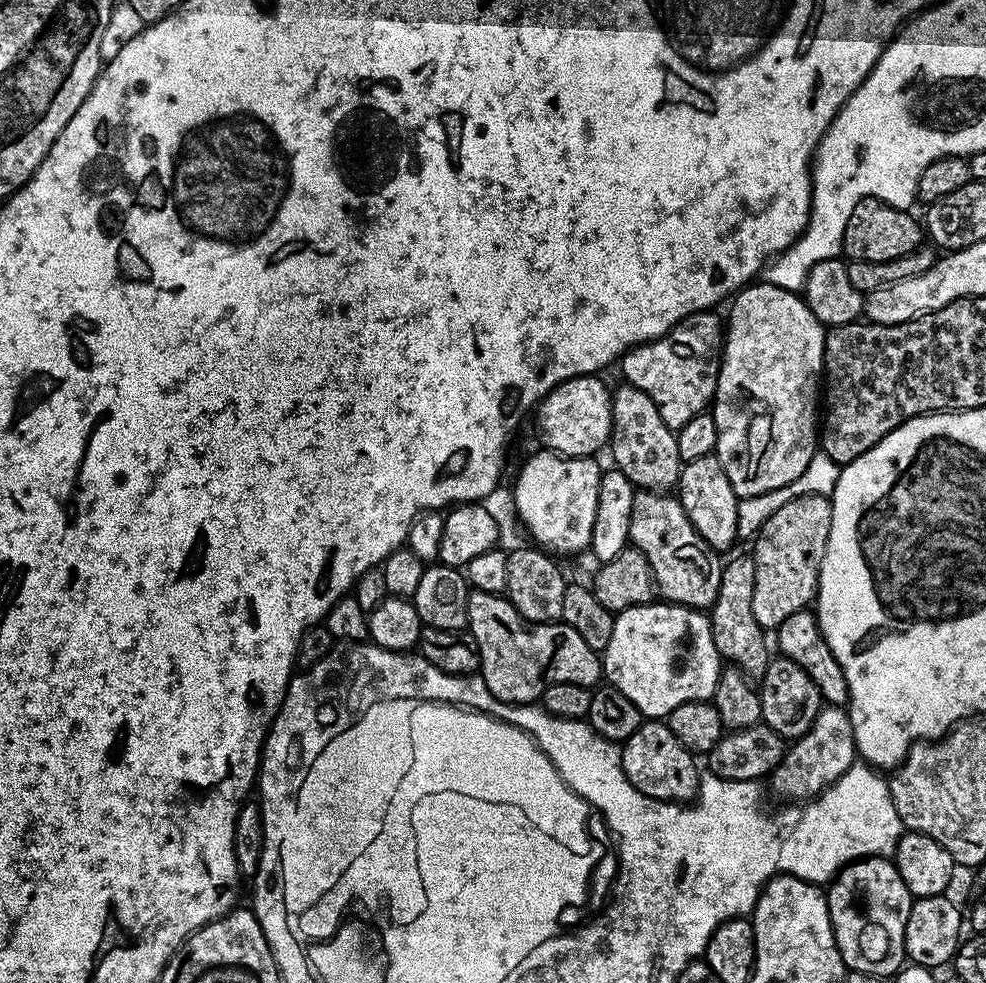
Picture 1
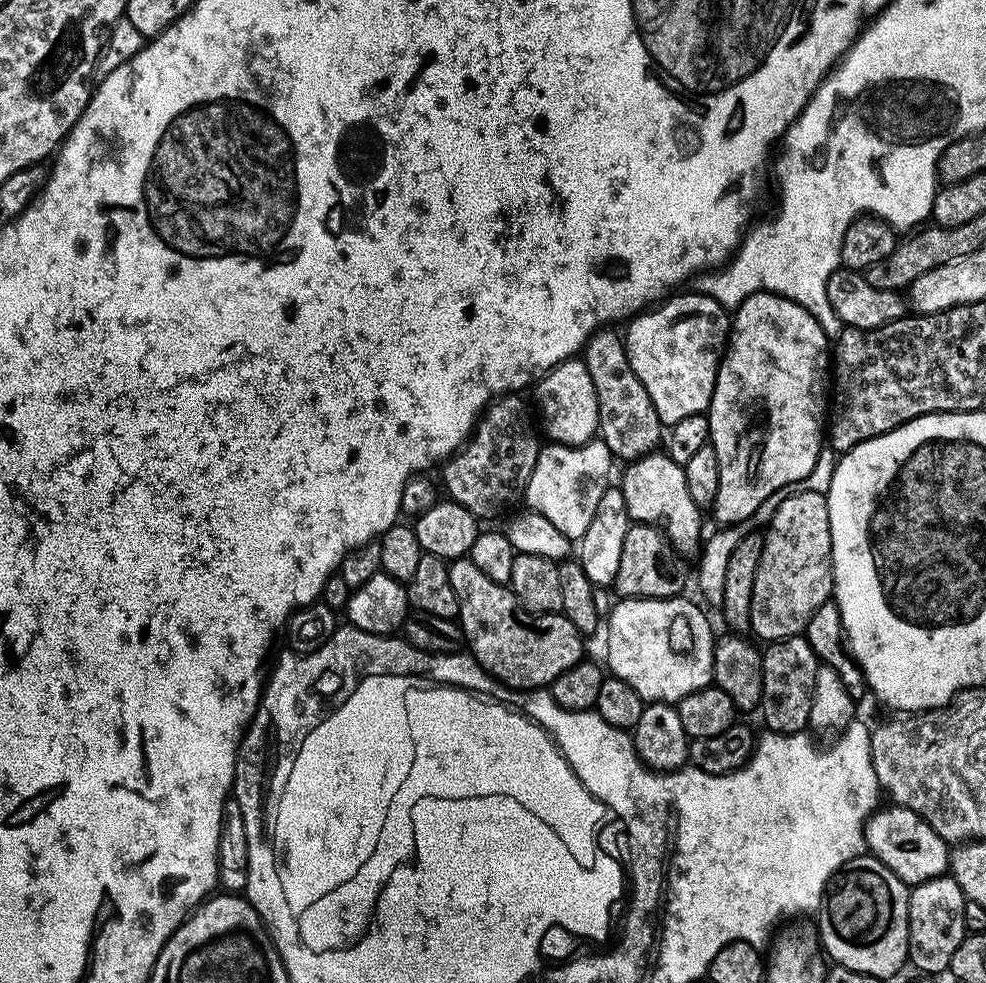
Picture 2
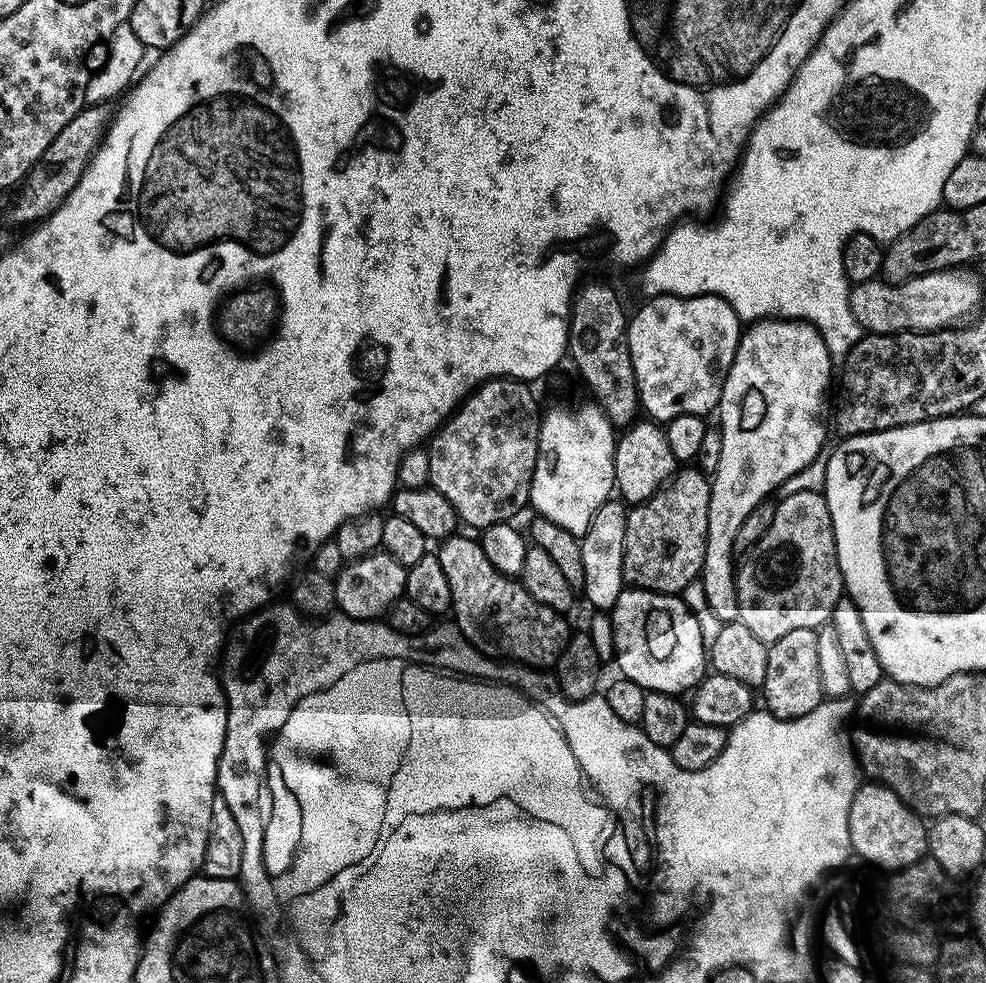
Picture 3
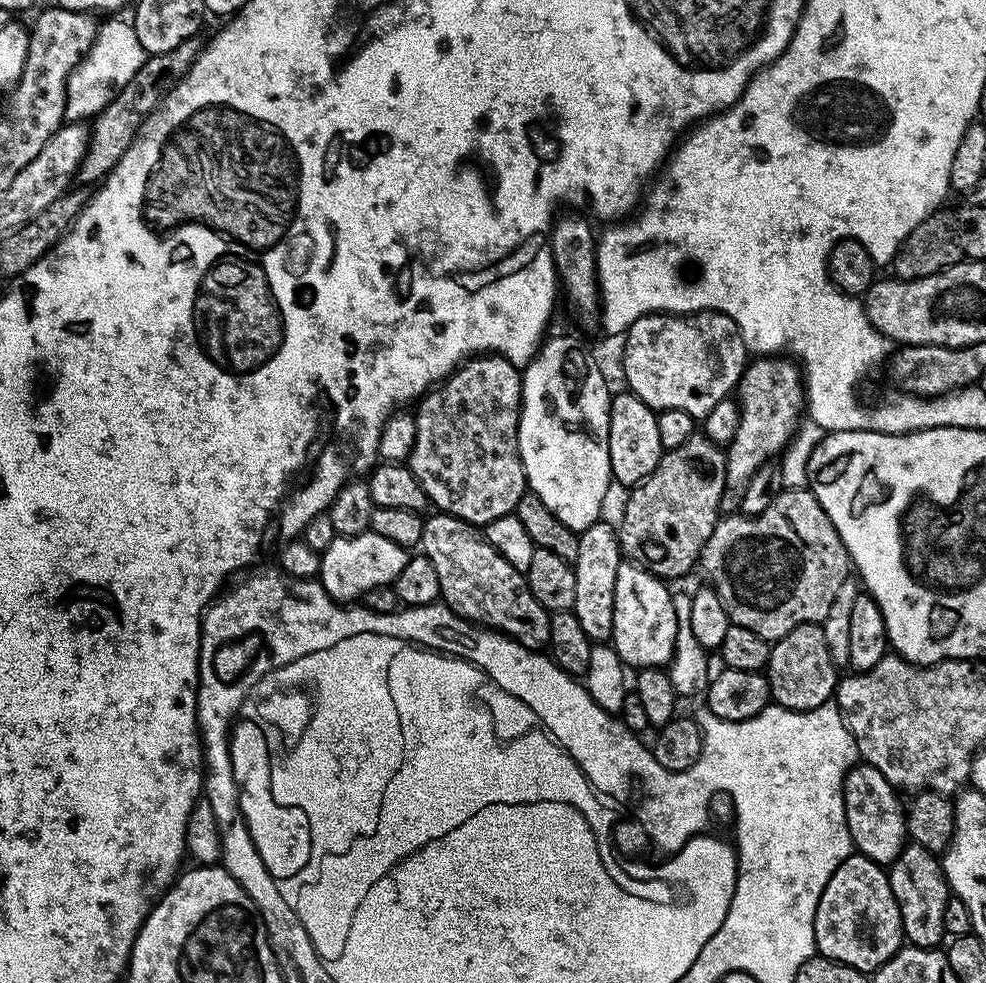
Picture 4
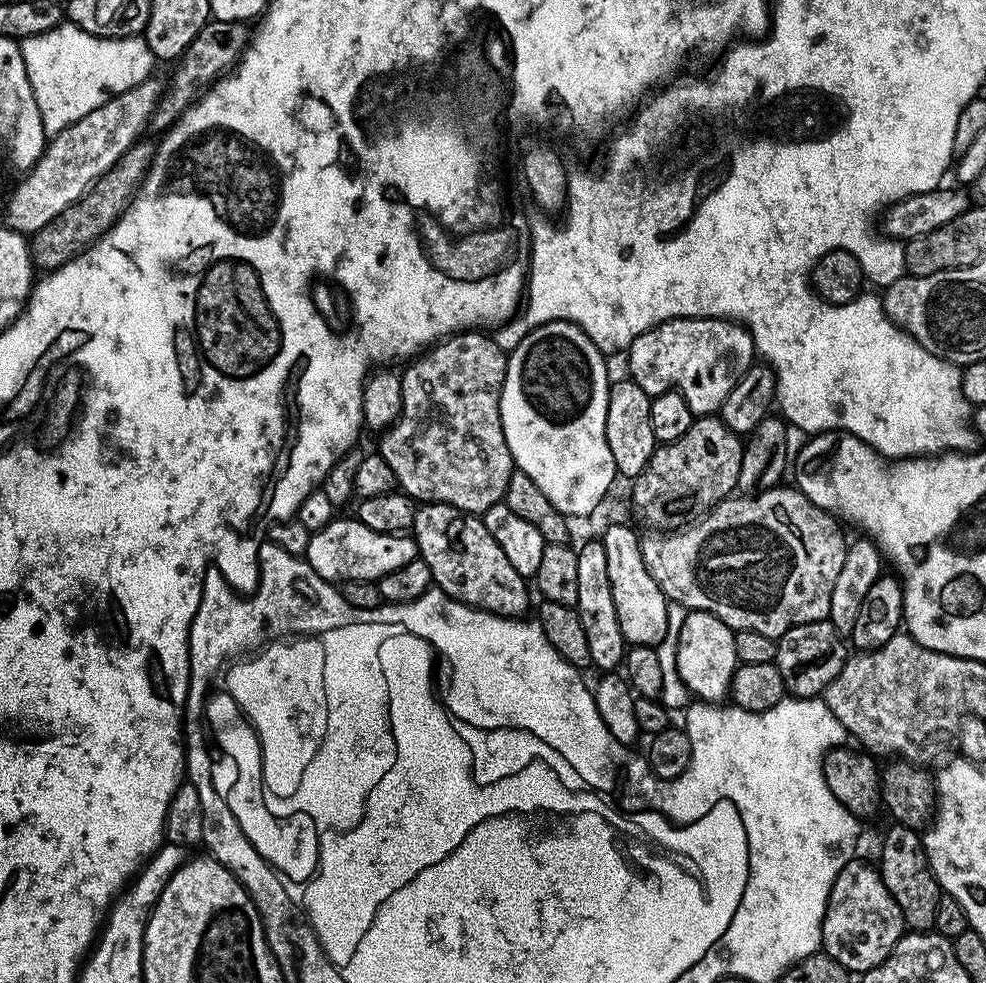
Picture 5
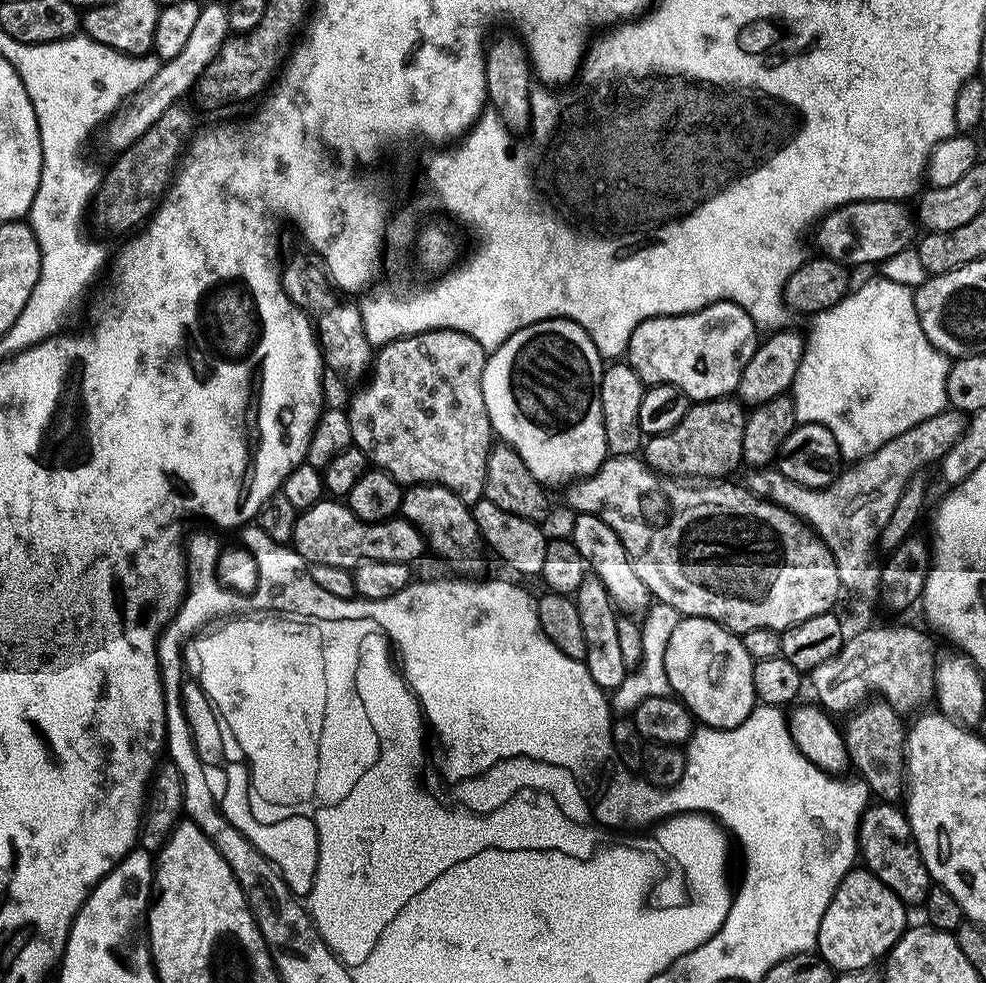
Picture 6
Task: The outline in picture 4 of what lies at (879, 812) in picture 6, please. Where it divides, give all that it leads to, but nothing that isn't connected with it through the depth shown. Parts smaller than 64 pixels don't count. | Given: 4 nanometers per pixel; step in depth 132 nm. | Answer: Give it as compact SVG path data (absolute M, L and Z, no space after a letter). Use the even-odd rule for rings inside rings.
M905 843L898 858L887 869L890 890L898 902L898 910L904 927L904 939L918 948L936 948L946 933L942 917L946 914L946 902L950 895L948 880L937 853L926 850L920 844Z

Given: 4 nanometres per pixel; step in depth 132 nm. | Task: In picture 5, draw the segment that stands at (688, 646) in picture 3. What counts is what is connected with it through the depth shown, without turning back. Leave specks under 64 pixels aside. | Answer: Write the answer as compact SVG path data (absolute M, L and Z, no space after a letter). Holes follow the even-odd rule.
M612 524L602 536L602 543L606 550L606 566L610 570L614 610L625 641L632 646L659 646L666 638L670 600L648 571L646 552L640 549L639 538L626 525Z

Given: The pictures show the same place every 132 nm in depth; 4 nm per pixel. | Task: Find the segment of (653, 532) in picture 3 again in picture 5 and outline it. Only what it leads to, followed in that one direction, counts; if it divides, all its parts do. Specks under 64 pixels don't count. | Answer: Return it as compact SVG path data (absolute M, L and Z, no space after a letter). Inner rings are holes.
M697 415L682 438L654 449L643 474L635 477L632 504L646 523L656 528L679 529L688 515L703 518L737 491L743 457L741 437L726 427L719 415Z

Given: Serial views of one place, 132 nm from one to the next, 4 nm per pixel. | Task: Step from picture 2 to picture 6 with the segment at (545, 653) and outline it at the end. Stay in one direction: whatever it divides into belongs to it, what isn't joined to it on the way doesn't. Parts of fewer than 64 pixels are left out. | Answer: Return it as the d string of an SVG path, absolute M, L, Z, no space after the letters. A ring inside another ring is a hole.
M439 486L409 487L404 494L402 516L419 530L425 545L430 546L437 557L445 556L450 563L461 564L464 568L479 566L480 556L476 553L476 547L482 544L480 532L469 505L463 504L450 489Z

